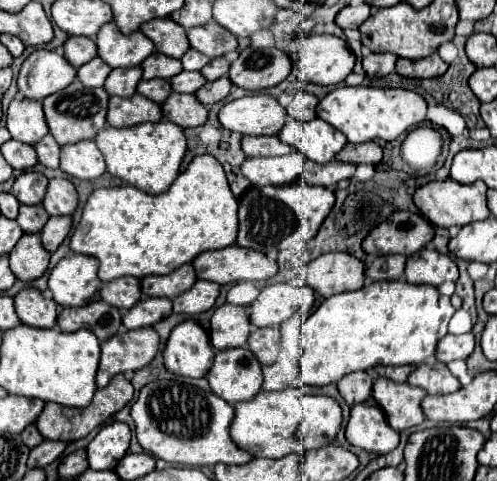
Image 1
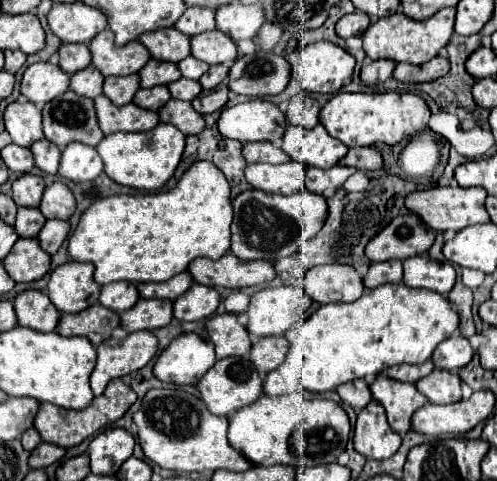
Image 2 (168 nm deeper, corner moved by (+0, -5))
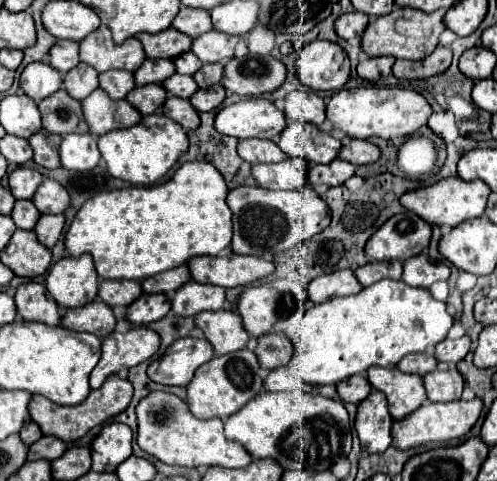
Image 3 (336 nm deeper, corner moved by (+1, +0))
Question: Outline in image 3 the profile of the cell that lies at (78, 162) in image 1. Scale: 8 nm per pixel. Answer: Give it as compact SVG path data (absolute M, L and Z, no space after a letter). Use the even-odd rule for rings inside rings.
M69 133L61 141L61 165L69 171L91 171L101 155L97 149L97 137L91 133Z

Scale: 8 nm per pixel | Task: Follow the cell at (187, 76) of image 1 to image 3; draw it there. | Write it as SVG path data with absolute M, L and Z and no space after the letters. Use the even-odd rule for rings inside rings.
M179 73L165 79L163 87L167 89L167 93L171 93L175 97L183 97L183 99L189 99L199 89L191 75L179 75Z

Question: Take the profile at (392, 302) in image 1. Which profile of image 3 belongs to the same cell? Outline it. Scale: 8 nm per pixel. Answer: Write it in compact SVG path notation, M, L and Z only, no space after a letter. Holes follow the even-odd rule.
M383 279L373 283L371 287L365 287L357 295L331 299L307 309L299 327L289 333L295 345L295 353L289 361L289 371L293 377L311 385L335 385L341 379L367 371L371 365L395 367L409 353L423 353L427 349L433 349L447 337L453 323L455 319L453 315L449 315L447 305L433 299L427 289L409 287L403 281Z

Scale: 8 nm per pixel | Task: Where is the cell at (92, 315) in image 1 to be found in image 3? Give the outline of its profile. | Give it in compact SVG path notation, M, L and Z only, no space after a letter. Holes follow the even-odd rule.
M95 299L83 307L67 309L61 325L71 331L87 331L97 337L107 337L115 329L115 315L107 303Z

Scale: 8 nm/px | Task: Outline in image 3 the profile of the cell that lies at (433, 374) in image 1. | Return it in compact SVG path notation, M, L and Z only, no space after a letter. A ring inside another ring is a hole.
M457 369L449 371L431 371L423 377L427 397L431 401L455 401L461 399L463 377Z

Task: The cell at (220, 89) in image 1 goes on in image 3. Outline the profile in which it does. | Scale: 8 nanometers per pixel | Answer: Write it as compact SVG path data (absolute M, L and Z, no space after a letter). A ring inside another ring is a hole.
M213 85L209 89L197 89L191 95L191 105L197 111L211 111L211 109L217 109L223 103L223 99L225 99L223 85Z

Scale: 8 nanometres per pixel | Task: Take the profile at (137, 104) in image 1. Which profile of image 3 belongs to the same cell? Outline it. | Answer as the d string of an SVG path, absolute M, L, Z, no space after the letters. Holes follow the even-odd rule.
M95 89L83 101L85 121L93 135L105 135L113 129L133 127L141 121L141 113L129 101L113 101L103 89Z

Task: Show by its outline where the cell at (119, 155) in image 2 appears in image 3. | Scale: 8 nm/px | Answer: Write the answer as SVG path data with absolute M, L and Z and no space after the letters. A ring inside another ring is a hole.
M153 113L145 115L135 127L129 129L115 129L99 137L99 151L107 163L107 171L123 181L133 185L153 185L157 183L173 165L175 161L187 151L189 141L187 133L183 131L177 121L167 115Z

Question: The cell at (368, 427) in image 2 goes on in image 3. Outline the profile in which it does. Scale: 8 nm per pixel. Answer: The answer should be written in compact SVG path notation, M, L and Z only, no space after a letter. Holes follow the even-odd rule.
M371 391L367 399L359 403L355 431L361 441L361 449L367 453L383 453L393 443L391 415L387 411L387 399L381 391Z

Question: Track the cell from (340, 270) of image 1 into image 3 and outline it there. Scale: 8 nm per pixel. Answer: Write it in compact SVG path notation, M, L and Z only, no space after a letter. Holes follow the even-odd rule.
M339 269L339 271L315 277L309 283L309 299L313 303L323 303L323 301L333 299L333 297L355 295L361 289L363 289L363 285L357 281L357 277L355 277L353 271Z

